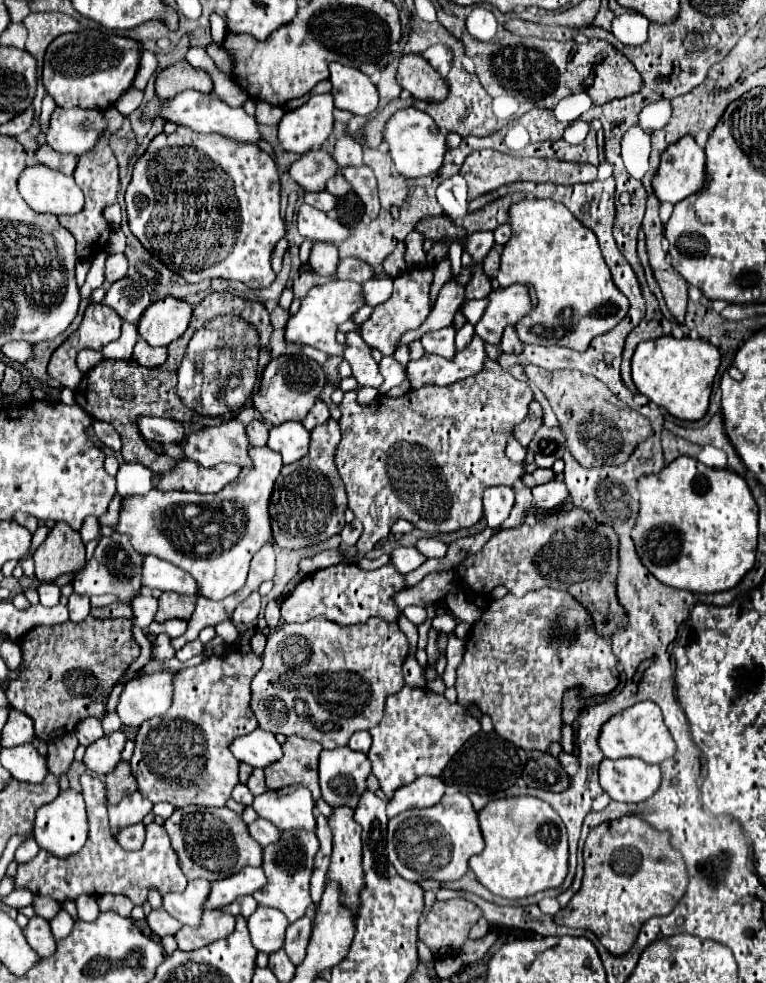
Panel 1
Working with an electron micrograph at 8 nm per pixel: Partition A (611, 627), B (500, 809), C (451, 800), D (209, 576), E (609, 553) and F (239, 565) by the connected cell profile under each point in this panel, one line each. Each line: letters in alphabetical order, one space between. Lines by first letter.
A E
B
C
D F

